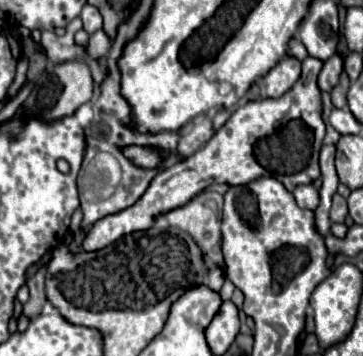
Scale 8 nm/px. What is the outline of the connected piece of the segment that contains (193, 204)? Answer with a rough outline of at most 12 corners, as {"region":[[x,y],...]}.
{"region":[[201,192],[167,212],[225,274],[221,254],[223,196]]}

